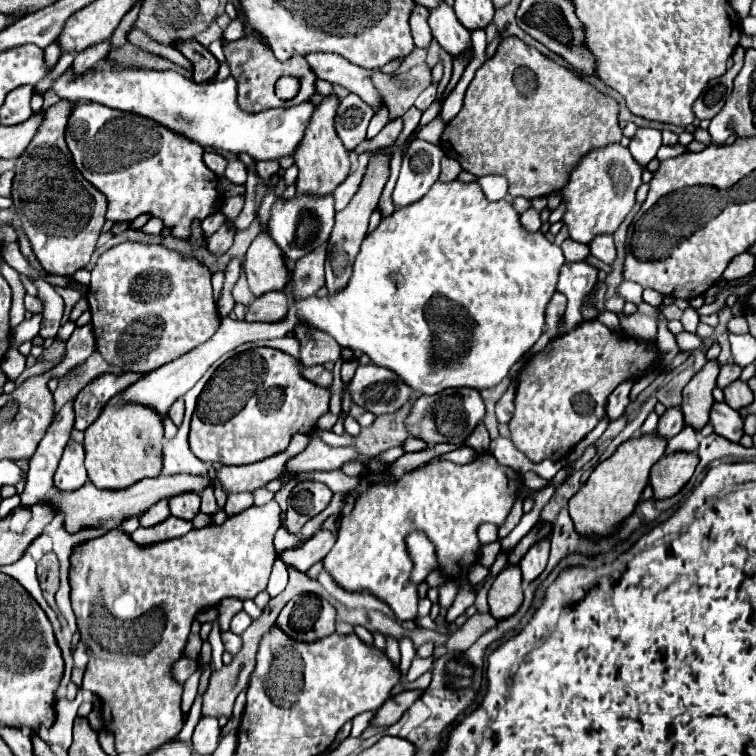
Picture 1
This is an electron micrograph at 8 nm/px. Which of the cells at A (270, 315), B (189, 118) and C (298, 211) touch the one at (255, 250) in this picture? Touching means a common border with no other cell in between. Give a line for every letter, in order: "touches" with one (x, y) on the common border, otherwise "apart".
A: touches (269, 291)
B: apart
C: touches (276, 243)

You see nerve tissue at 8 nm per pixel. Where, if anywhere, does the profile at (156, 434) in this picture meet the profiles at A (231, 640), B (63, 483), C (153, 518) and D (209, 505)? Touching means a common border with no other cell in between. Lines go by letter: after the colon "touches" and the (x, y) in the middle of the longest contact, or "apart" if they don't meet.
A: apart
B: touches (84, 462)
C: apart
D: apart

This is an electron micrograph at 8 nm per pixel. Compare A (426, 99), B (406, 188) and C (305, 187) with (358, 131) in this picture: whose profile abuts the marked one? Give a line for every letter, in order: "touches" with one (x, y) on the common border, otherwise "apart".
A: apart
B: apart
C: touches (335, 129)

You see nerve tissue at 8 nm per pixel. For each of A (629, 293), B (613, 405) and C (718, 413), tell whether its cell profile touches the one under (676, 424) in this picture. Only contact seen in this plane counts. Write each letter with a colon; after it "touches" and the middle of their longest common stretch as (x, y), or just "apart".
A: apart
B: apart
C: apart

